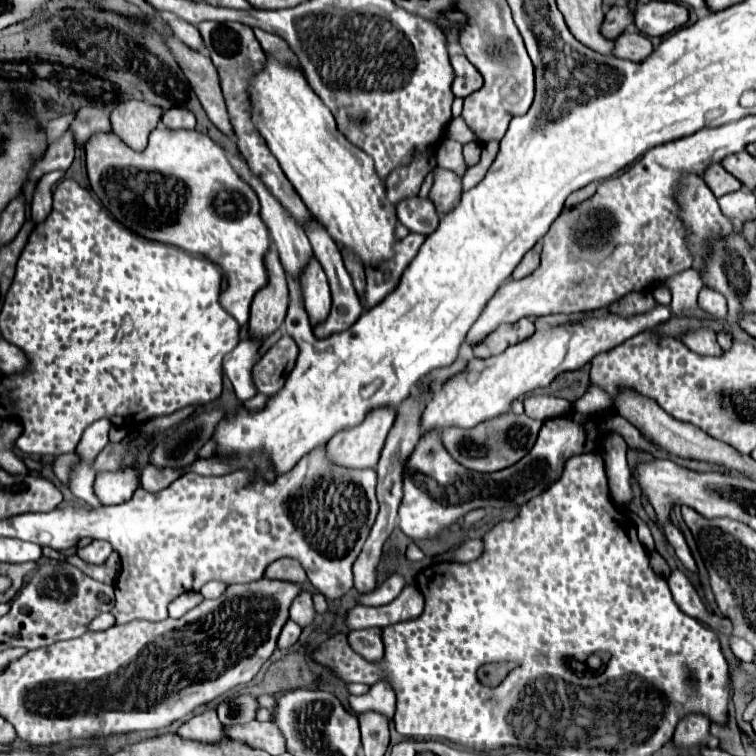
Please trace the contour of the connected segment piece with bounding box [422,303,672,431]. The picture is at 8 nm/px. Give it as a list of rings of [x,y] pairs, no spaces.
[[[656,303],[654,309],[626,319],[614,313],[606,313],[600,317],[584,317],[580,321],[548,329],[536,329],[534,335],[516,343],[514,347],[508,347],[500,355],[492,355],[488,359],[470,359],[462,373],[450,377],[440,391],[432,393],[432,399],[422,413],[422,429],[428,431],[432,427],[442,429],[450,425],[470,429],[486,419],[508,413],[510,403],[520,395],[526,395],[536,387],[550,385],[556,375],[584,367],[592,361],[594,355],[610,351],[626,339],[646,329],[654,329],[660,323],[666,323],[670,317],[670,307]]]

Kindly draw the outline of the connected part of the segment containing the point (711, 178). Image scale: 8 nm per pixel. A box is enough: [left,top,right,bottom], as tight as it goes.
[704,163,742,197]

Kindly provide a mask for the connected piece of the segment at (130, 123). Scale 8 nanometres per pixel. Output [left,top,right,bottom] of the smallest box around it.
[112,101,162,151]

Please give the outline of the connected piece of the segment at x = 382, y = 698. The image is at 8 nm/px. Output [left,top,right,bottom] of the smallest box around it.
[348,681,396,719]

